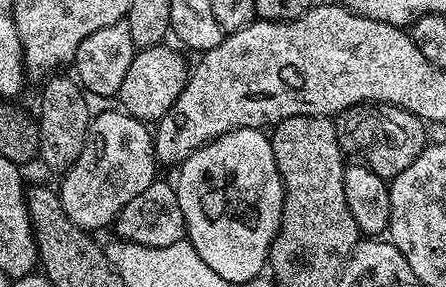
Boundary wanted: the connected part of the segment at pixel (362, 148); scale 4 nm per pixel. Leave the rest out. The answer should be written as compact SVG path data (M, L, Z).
M387 103L348 107L336 116L335 122L337 140L342 152L346 156L357 155L353 157L356 157L386 181L392 181L396 175L403 173L403 169L407 169L407 165L411 165L411 161L415 161L415 157L419 157L419 153L425 150L427 146L427 138L425 139L426 120L421 119L418 115L411 114L409 111L404 111L401 107L390 107Z

